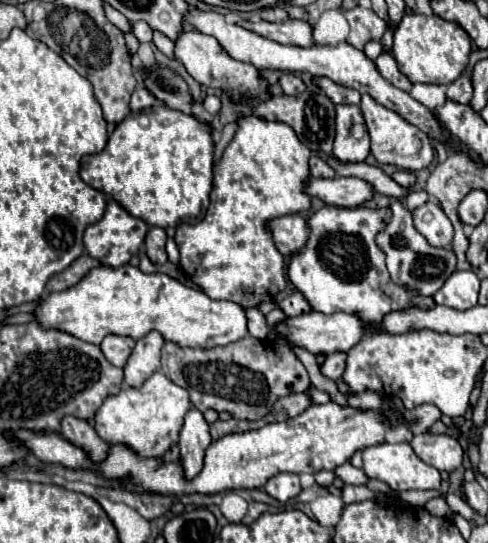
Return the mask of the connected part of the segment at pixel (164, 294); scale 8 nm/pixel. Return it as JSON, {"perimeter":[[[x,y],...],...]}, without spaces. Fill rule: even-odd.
{"perimeter":[[[132,265],[118,269],[96,267],[74,287],[42,297],[34,309],[34,321],[40,327],[66,331],[92,345],[100,345],[110,333],[140,339],[152,329],[182,347],[228,345],[248,335],[246,315],[240,305],[214,301],[164,273],[146,275]]]}

